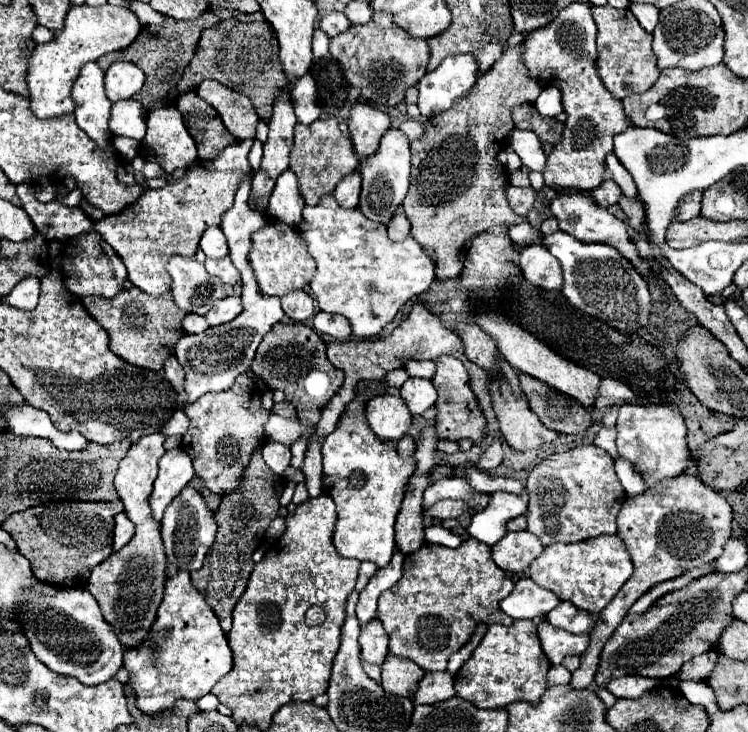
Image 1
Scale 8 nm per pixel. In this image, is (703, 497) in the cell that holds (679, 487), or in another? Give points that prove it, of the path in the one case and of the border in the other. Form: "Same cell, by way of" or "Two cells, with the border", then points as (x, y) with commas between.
Same cell, by way of (690, 498)

